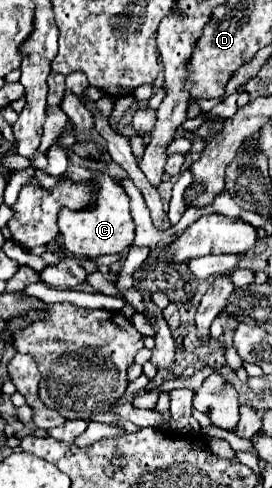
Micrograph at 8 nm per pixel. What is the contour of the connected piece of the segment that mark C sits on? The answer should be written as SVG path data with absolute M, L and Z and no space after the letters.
M96 175L96 183L100 185L100 189L98 189L98 203L94 209L84 209L84 211L62 209L58 215L58 227L64 249L72 255L86 259L96 259L100 255L110 255L110 253L122 253L134 243L134 221L130 217L130 199L124 187L120 183L114 183L108 175Z

